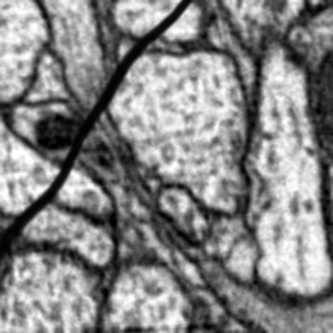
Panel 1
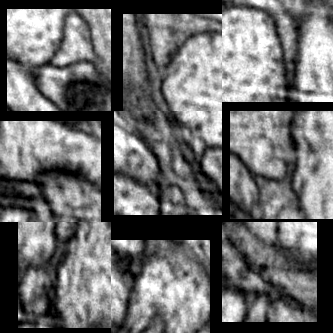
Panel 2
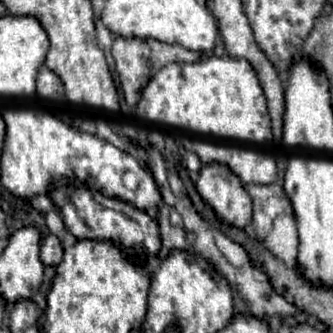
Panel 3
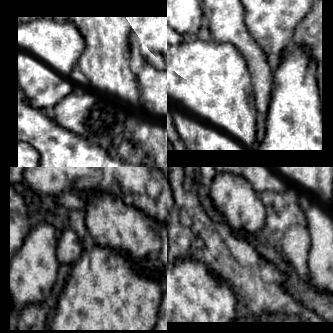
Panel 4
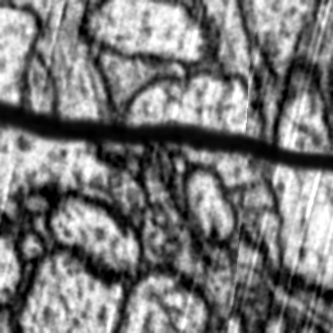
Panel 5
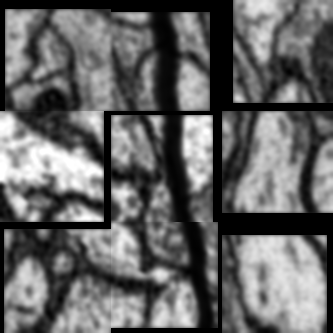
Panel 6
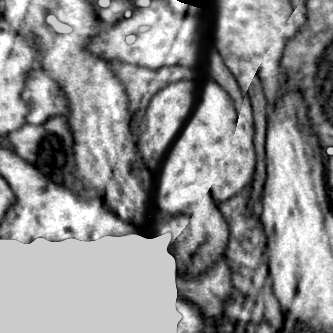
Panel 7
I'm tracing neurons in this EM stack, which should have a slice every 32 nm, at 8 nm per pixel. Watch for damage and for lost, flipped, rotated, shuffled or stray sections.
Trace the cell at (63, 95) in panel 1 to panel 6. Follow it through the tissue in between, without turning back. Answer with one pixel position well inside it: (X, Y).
(53, 57)

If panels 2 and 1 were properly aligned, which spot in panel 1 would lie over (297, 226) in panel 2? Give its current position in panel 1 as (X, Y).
(275, 270)

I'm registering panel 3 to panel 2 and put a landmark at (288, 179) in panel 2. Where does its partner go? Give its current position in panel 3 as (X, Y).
(280, 180)

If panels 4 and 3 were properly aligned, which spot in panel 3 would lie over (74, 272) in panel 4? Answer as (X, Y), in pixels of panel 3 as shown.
(59, 271)

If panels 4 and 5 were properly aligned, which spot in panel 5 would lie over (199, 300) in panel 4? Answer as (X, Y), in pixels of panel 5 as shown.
(175, 304)

